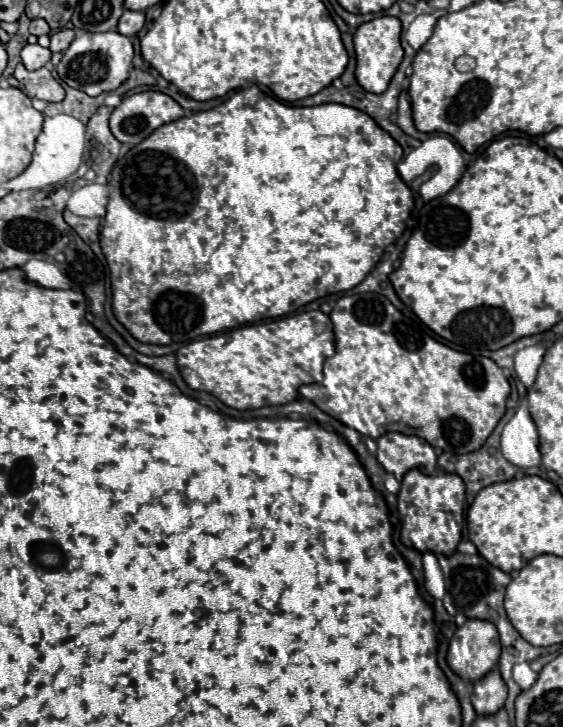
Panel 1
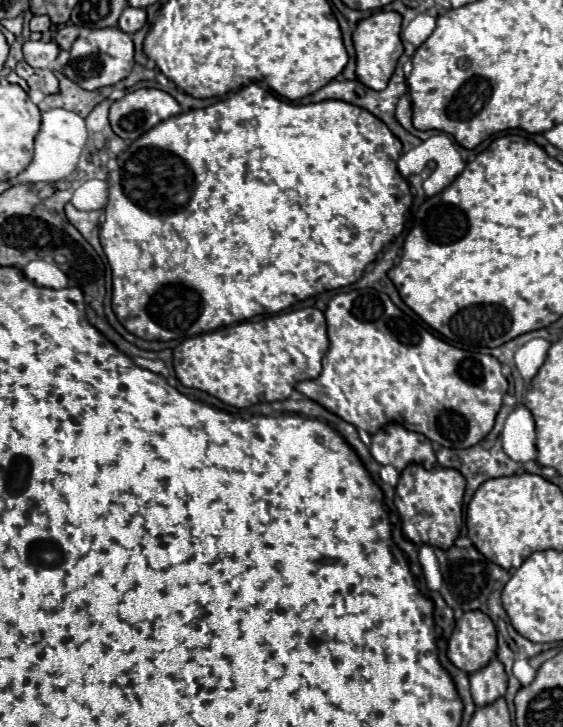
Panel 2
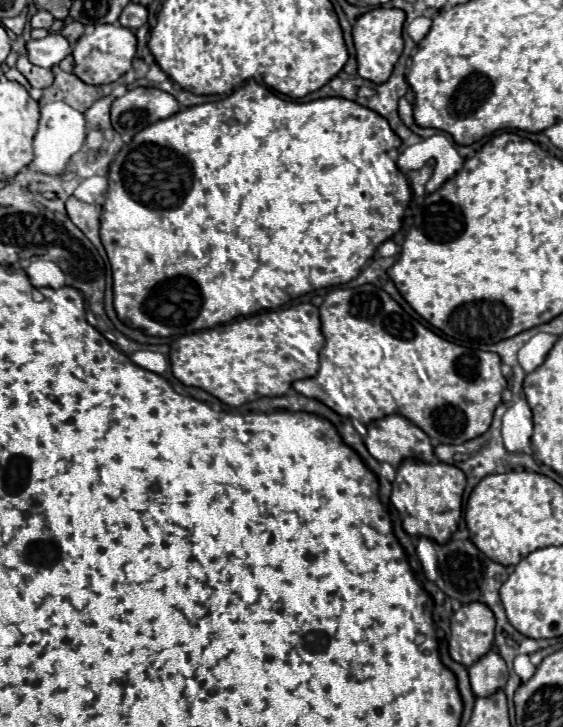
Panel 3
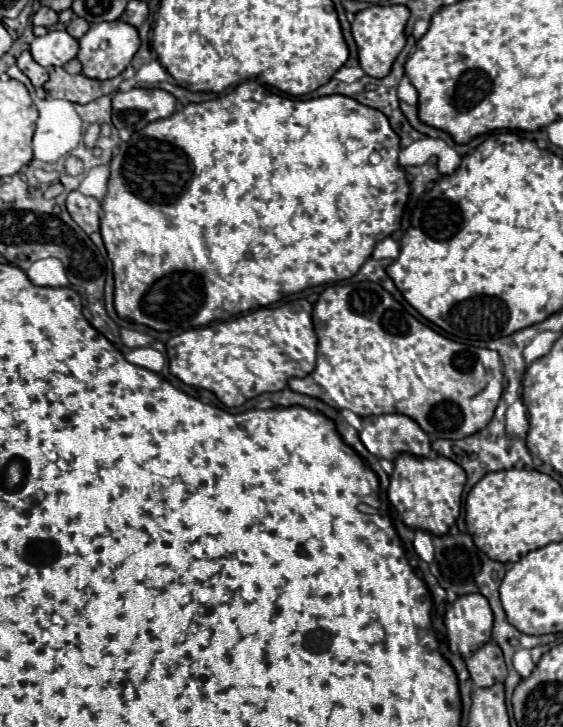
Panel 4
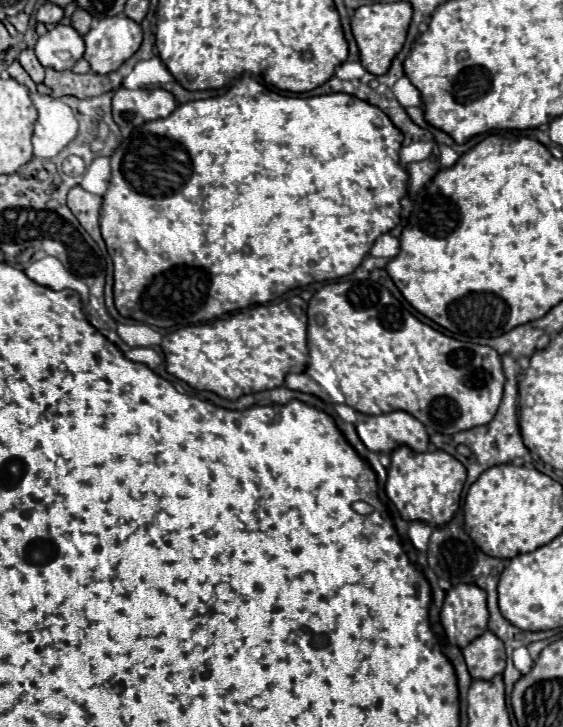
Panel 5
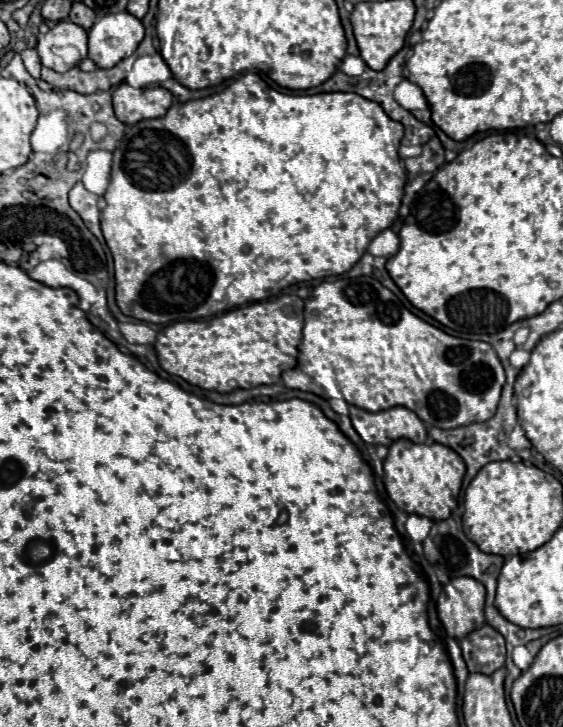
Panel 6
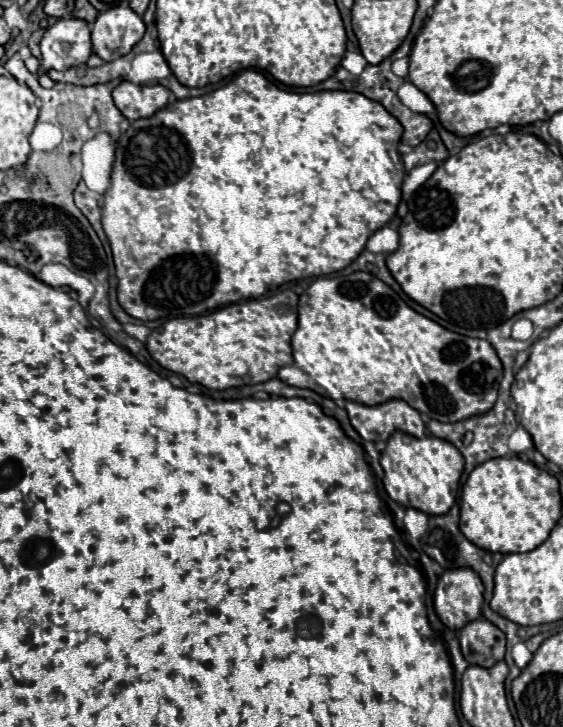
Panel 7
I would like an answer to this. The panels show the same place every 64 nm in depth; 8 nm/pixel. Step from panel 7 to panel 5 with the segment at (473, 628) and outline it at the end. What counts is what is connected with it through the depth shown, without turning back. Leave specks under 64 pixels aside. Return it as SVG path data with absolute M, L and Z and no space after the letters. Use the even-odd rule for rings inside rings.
M490 630L474 638L466 648L462 648L462 654L472 678L490 680L492 676L504 672L506 666L504 642Z

